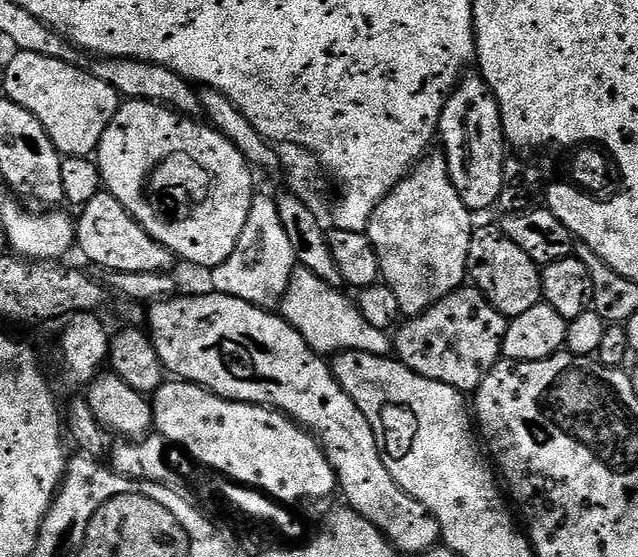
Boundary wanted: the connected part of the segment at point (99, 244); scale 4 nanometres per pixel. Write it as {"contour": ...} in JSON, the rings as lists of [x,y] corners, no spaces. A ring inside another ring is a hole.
{"contour":[[[102,191],[90,199],[79,210],[80,221],[75,222],[76,240],[75,244],[81,249],[90,260],[96,265],[101,265],[101,270],[113,273],[125,273],[126,271],[154,271],[162,273],[171,270],[174,262],[174,255],[164,245],[159,245],[138,224],[135,219],[128,214],[114,199],[114,195],[107,191]]]}

